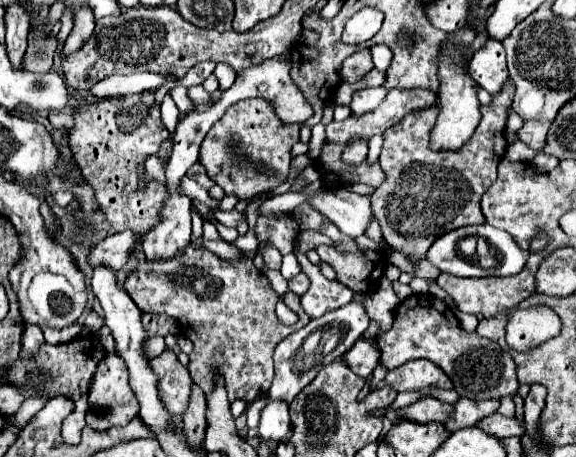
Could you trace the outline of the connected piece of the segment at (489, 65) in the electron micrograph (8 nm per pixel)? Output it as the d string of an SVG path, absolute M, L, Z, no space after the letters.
M489 39L487 47L483 51L479 51L477 57L471 61L471 75L491 95L499 93L501 91L499 87L503 87L509 77L503 45Z

